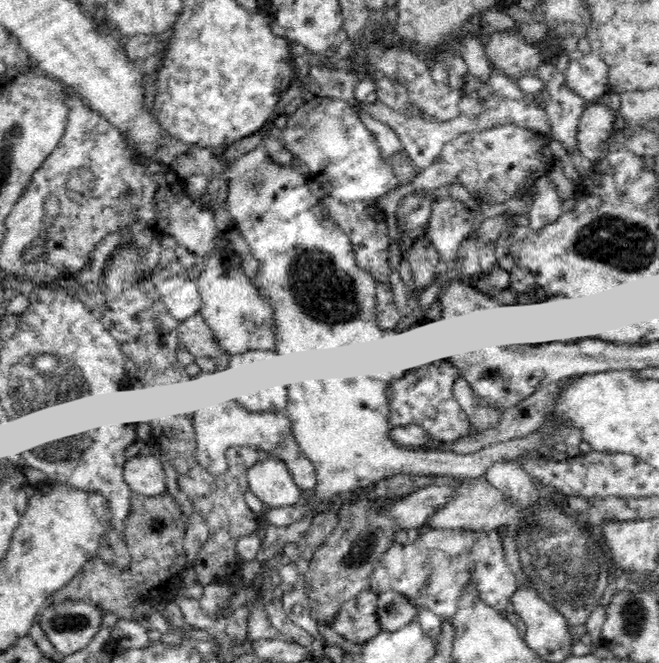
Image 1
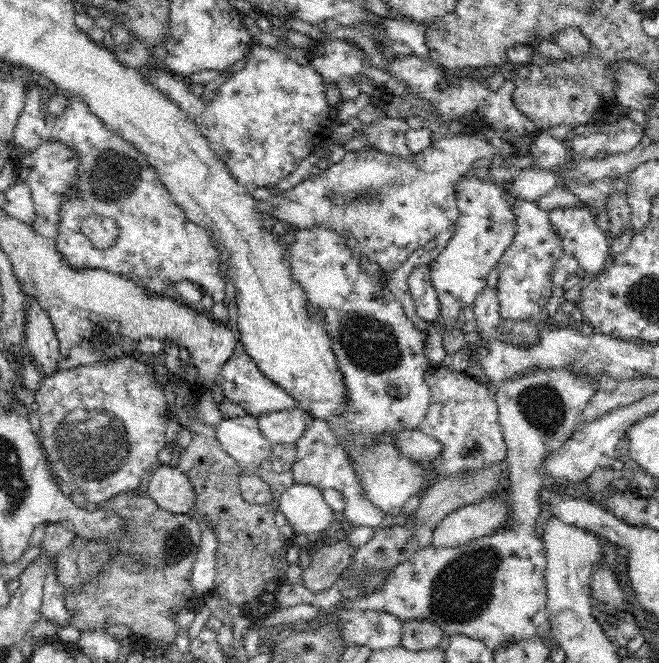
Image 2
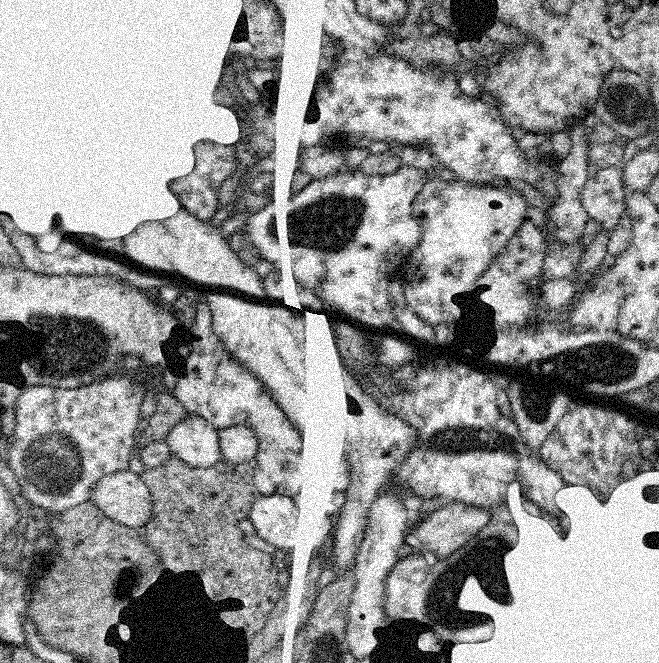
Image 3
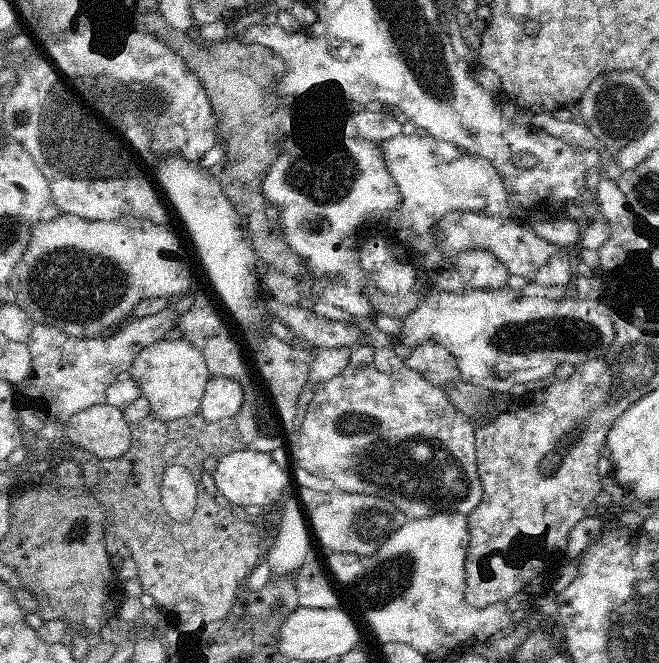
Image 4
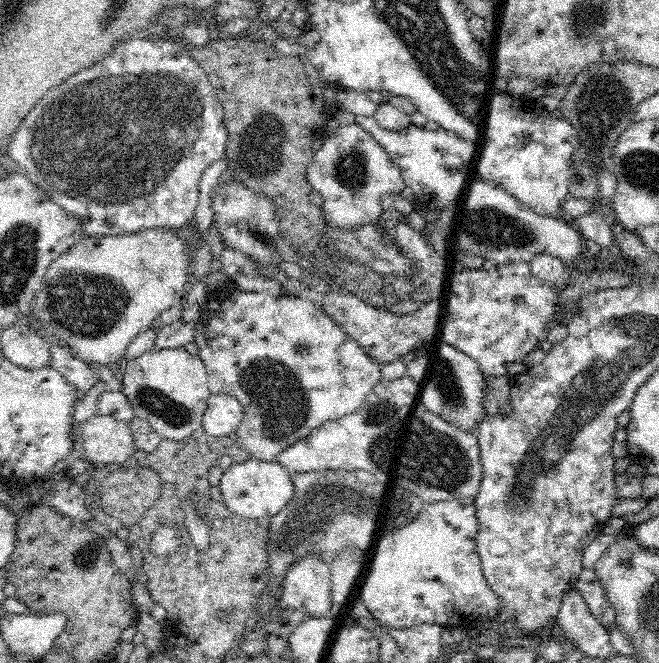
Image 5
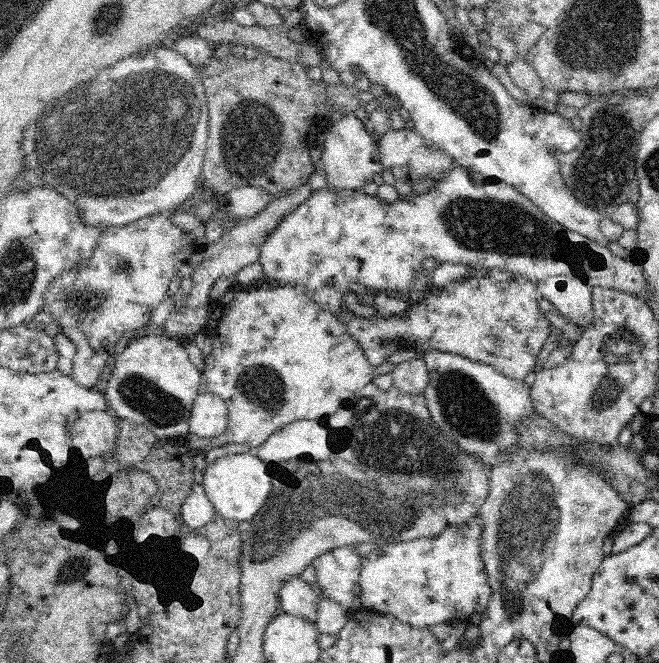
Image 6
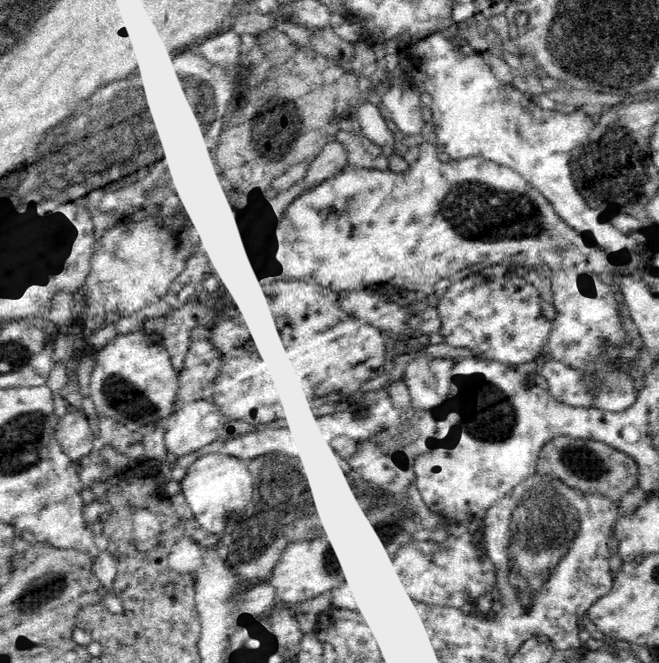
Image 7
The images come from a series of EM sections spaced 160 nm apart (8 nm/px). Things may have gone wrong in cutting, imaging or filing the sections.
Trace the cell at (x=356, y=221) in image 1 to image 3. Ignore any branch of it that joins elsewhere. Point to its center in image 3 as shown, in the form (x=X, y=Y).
(x=407, y=319)

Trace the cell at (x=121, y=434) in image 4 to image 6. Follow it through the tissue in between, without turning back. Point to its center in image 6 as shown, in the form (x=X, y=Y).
(x=95, y=435)

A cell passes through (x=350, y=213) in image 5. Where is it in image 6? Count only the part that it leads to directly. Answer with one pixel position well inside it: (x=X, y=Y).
(x=350, y=157)

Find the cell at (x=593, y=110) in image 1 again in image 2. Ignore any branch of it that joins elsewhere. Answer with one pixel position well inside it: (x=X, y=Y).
(x=646, y=182)

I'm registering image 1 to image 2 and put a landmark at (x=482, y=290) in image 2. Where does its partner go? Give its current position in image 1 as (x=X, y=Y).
(x=439, y=237)

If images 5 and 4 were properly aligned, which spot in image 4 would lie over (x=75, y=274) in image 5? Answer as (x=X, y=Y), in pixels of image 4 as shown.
(x=73, y=256)

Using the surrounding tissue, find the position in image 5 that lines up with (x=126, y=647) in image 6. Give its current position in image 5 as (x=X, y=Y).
(x=132, y=649)

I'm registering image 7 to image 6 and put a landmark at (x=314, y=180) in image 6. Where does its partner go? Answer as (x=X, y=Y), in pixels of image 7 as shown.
(x=336, y=170)

